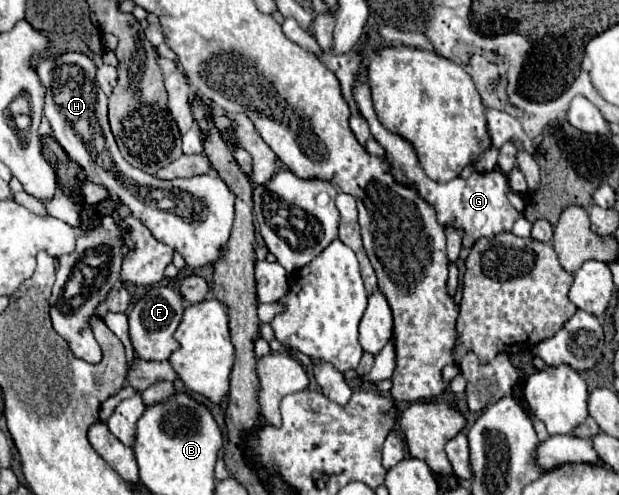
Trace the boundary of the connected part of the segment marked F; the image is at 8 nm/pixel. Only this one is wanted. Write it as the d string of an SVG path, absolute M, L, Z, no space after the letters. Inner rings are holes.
M152 286L144 298L140 298L132 314L128 316L130 322L130 340L134 350L140 354L142 360L154 360L154 362L164 362L170 358L174 350L180 348L180 344L174 340L176 326L180 324L180 318L184 314L184 298L180 296L178 290L170 286Z

